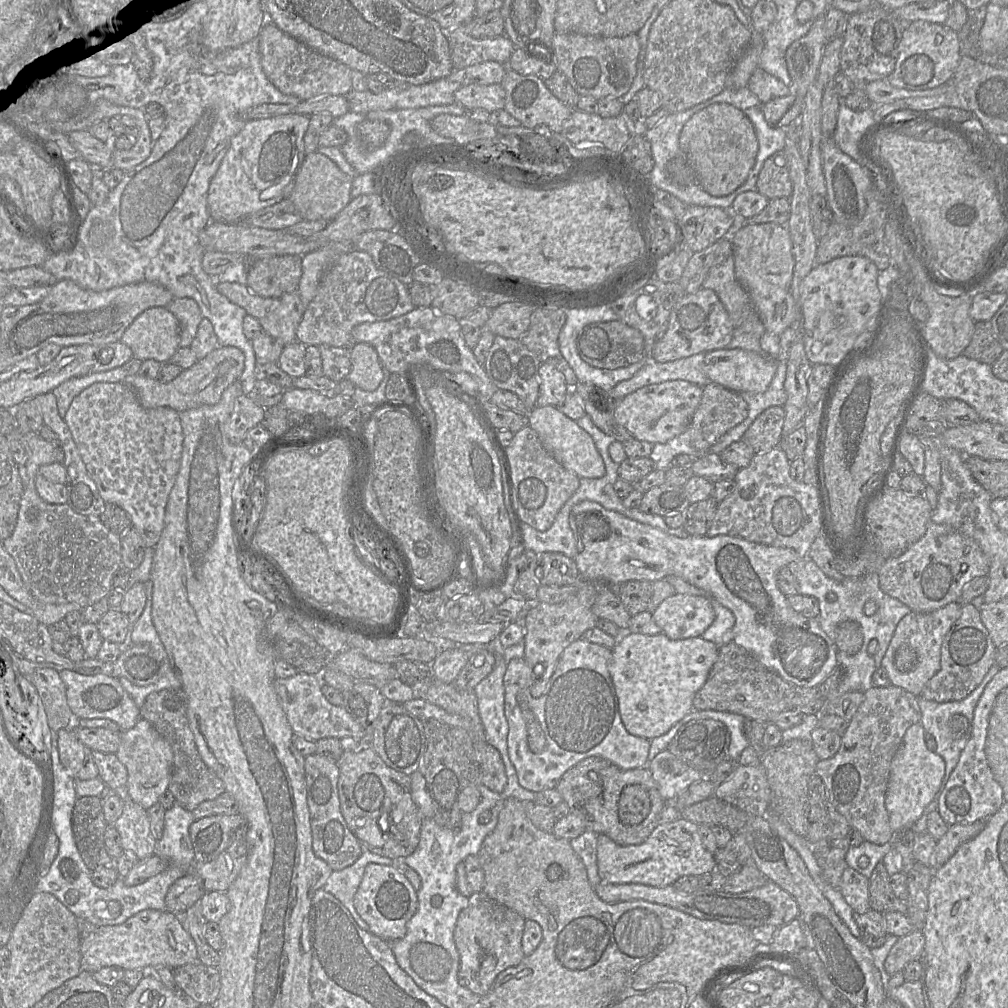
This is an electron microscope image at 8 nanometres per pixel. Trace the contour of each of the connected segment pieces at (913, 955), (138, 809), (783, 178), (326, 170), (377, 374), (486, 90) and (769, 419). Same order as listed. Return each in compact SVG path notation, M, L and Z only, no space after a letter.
M913 929L906 936L900 937L890 949L884 967L889 975L902 972L905 966L914 960L920 960L925 946L922 930Z
M131 799L124 802L122 813L113 826L120 835L123 850L133 851L139 860L154 854L157 841L146 809Z
M784 150L777 151L764 161L756 182L756 190L769 200L790 198L790 165Z
M319 152L306 154L294 179L290 199L303 220L333 220L351 201L353 178L343 173L327 156Z
M365 342L353 344L350 360L351 371L347 379L362 390L376 390L383 379L384 371L374 347Z
M469 84L456 90L454 93L454 103L461 104L466 110L482 108L492 113L496 110L505 108L506 94L501 84Z
M771 406L755 418L745 431L742 440L752 447L755 454L779 447L784 419L784 408Z

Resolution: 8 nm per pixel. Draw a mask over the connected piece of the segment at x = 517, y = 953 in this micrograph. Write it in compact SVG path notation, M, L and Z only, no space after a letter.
M483 891L473 893L457 919L454 942L460 957L460 985L478 996L486 995L497 976L523 960L522 936L525 919L515 911L488 897Z

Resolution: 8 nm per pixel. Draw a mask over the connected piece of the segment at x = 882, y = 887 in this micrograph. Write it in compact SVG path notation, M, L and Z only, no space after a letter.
M882 860L876 865L869 879L871 909L882 914L889 911L907 914L907 904L895 896L889 884L889 877Z

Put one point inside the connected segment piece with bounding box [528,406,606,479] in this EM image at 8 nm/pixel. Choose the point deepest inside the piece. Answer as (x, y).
(572, 447)

